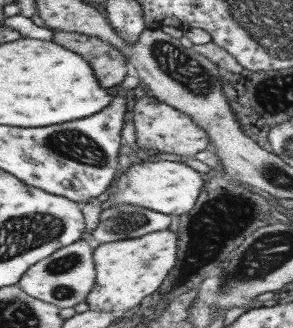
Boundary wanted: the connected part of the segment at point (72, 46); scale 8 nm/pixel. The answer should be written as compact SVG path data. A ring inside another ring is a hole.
M55 31L54 42L89 61L103 89L119 85L126 76L127 60L106 41L77 32Z

